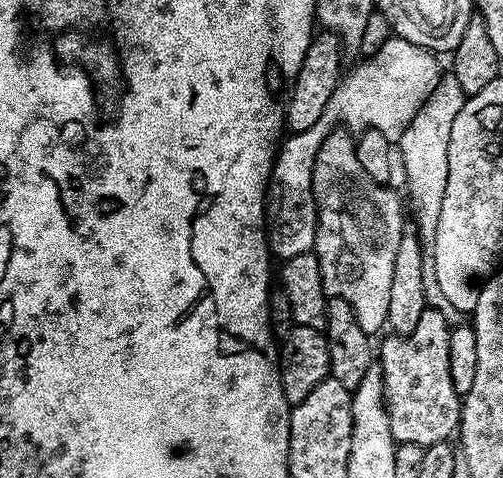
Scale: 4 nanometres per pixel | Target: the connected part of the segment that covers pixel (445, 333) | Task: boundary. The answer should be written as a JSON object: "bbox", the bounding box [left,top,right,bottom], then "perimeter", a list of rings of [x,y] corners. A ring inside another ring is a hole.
{"bbox":[378,308,462,446],"perimeter":[[[425,308],[414,332],[387,335],[388,339],[378,346],[378,365],[384,377],[384,407],[390,416],[390,432],[398,444],[429,446],[449,441],[457,433],[460,424],[462,396],[450,380],[450,324],[440,310]]]}

